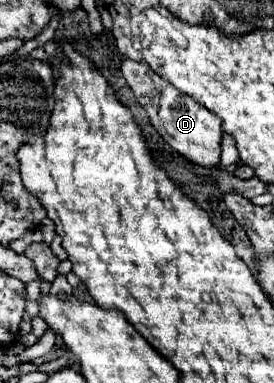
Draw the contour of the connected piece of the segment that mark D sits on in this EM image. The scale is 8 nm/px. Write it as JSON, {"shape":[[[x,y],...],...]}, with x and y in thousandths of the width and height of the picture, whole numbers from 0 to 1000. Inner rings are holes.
{"shape":[[[449,154],[442,191],[464,222],[485,232],[507,269],[536,285],[566,337],[639,394],[653,394],[668,410],[682,410],[690,420],[734,436],[785,436],[799,426],[799,405],[807,405],[799,373],[814,342],[807,342],[807,311],[785,295],[770,295],[755,279],[726,274],[704,253],[682,253],[609,211],[595,211],[580,196],[558,191],[551,175],[536,175],[536,164]]]}

